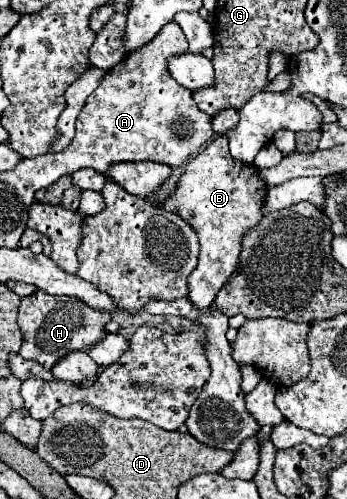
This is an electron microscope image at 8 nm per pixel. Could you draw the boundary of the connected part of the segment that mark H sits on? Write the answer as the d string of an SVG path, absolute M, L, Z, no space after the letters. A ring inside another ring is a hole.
M33 292L31 296L21 298L19 304L17 324L23 334L23 346L19 354L51 370L63 356L77 350L89 350L95 346L95 342L103 340L107 322L111 322L111 312L95 312L95 308L87 308L87 304L71 296L49 296L45 292Z

